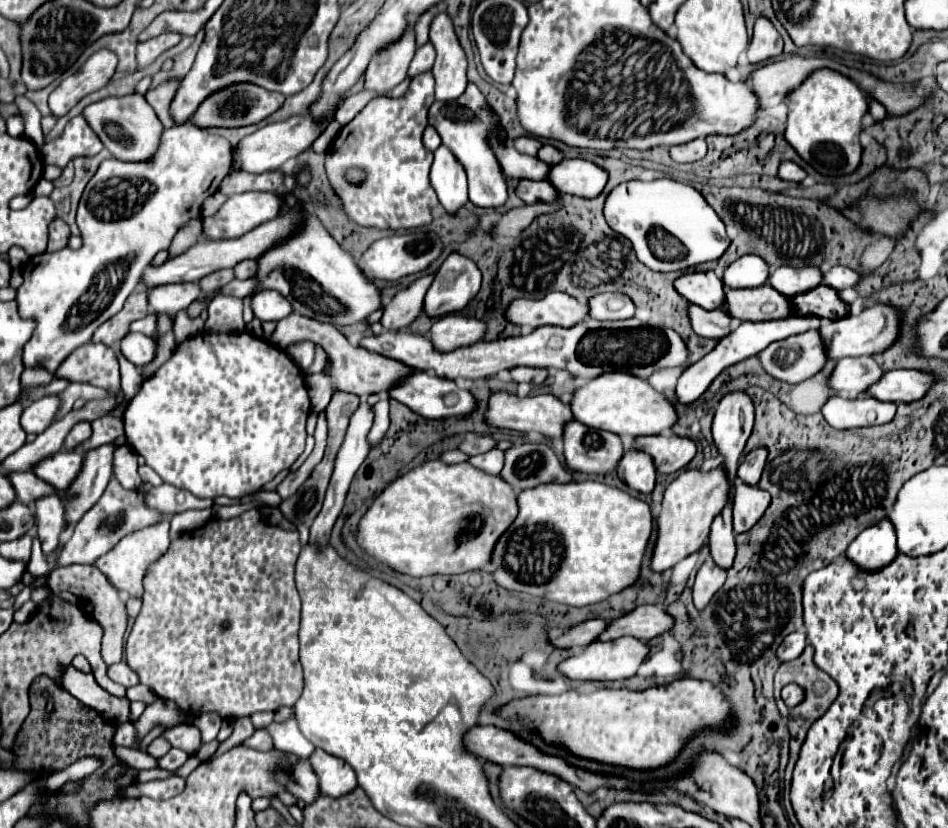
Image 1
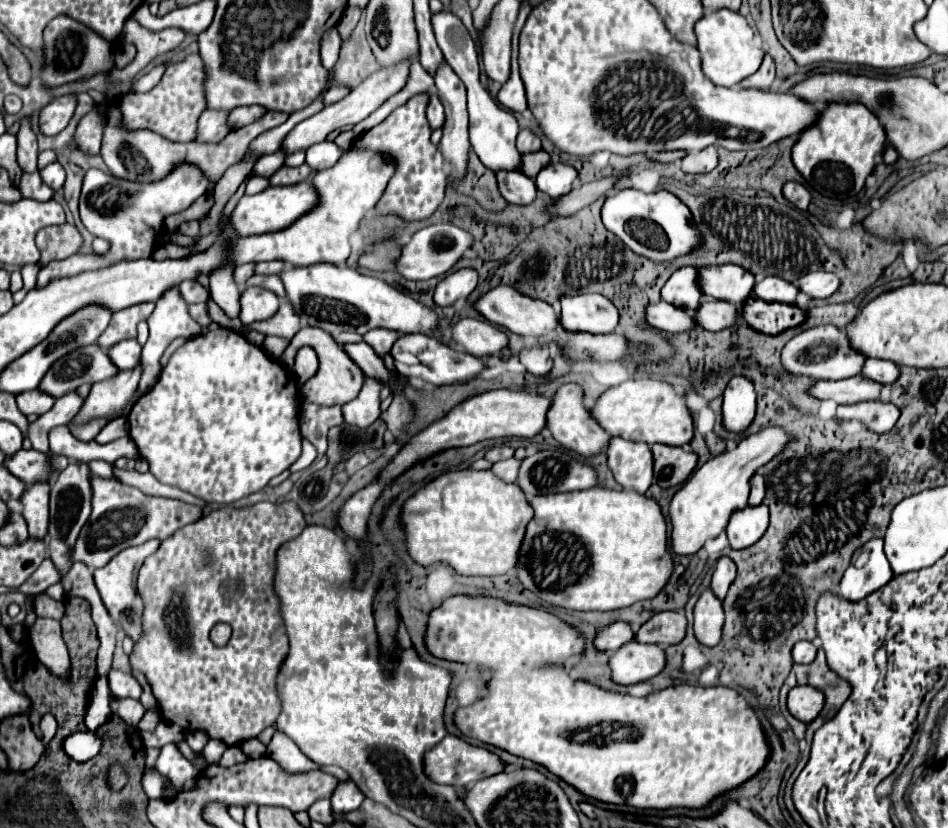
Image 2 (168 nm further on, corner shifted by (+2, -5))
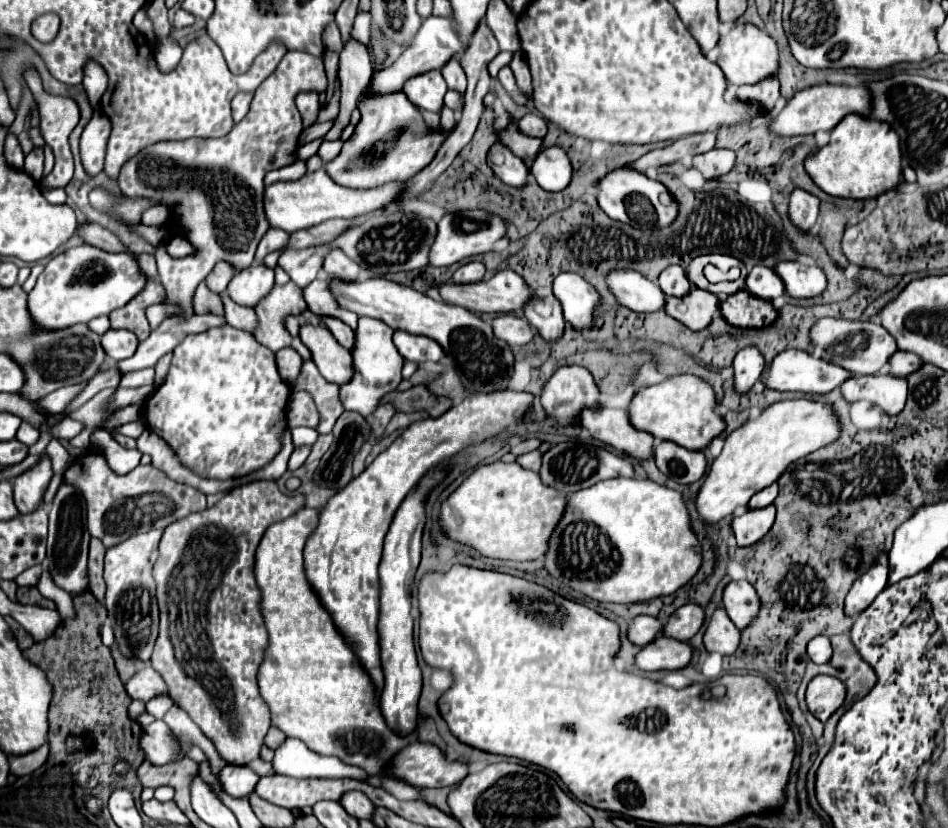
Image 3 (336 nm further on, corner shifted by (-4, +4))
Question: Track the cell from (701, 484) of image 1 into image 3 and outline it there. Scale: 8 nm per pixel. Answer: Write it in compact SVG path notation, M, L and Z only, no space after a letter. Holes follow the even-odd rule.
M792 399L770 405L760 417L748 419L740 429L726 437L720 457L714 459L706 483L698 491L696 507L700 517L708 523L716 523L732 515L738 505L746 507L754 493L776 483L792 463L838 441L840 433L842 423L828 403Z

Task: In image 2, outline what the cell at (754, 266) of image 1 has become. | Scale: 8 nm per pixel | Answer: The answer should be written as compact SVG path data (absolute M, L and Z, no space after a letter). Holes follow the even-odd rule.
M736 264L698 268L698 278L706 296L734 304L744 304L756 284L754 274L744 268L736 268Z

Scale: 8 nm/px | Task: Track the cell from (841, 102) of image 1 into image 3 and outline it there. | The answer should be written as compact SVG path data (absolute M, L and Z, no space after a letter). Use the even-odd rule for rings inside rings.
M846 115L830 133L830 143L806 159L806 171L812 181L832 197L874 199L898 189L902 181L902 155L896 131L888 123Z

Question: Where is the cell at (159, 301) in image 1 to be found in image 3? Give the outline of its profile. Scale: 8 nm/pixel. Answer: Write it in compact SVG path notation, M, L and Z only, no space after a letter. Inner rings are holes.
M218 261L216 267L212 269L212 273L206 277L208 289L214 291L214 293L222 293L226 289L226 285L230 283L230 279L234 277L234 273L236 273L236 269L230 263Z

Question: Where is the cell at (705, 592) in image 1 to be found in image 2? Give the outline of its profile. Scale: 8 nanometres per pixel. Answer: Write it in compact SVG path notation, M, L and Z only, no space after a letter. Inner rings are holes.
M706 588L694 606L694 634L702 644L716 646L720 642L722 624L722 602L716 600L716 596L712 596L710 588Z

